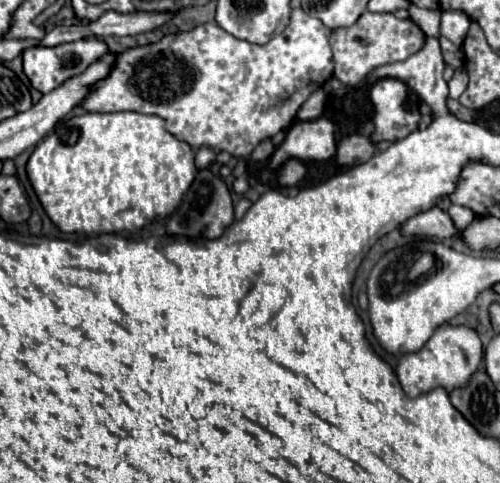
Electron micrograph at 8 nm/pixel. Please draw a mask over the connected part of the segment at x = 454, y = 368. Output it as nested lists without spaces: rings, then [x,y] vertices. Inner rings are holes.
[[[443,324],[435,330],[435,334],[429,338],[429,342],[419,352],[401,356],[399,366],[397,366],[397,378],[403,386],[403,392],[409,398],[415,398],[435,388],[445,388],[447,392],[453,392],[469,384],[481,360],[483,360],[483,348],[481,348],[481,340],[475,330],[465,328],[465,326]]]

